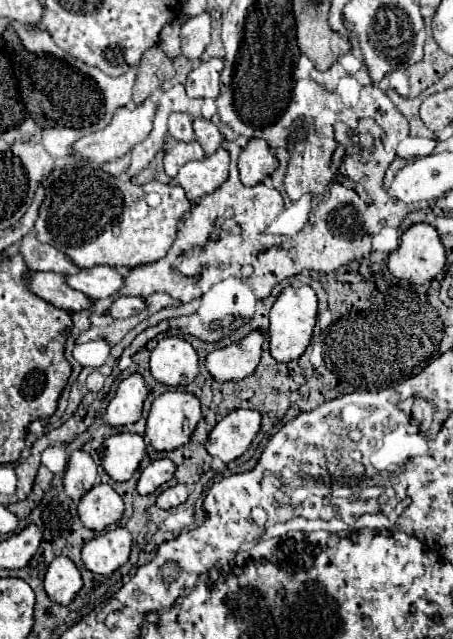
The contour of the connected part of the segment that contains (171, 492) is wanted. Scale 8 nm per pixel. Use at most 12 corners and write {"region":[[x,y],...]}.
{"region":[[187,485],[167,487],[157,497],[159,509],[173,509],[189,497]]}

